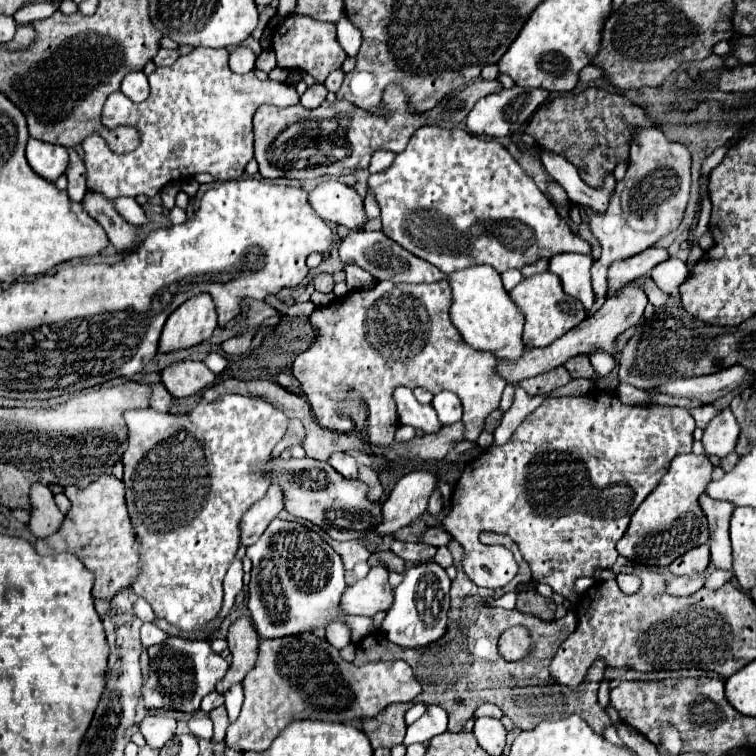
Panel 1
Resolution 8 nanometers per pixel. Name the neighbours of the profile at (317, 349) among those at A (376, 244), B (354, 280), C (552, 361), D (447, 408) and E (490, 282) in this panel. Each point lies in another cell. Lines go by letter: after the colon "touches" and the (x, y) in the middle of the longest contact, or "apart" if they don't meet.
A: touches (412, 283)
B: touches (363, 289)
C: touches (498, 374)
D: touches (457, 396)
E: touches (458, 330)

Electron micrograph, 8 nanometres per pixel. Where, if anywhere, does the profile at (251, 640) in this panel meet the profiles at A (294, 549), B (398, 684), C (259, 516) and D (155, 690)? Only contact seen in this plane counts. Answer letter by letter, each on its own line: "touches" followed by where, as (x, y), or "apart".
A: touches (255, 629)
B: touches (254, 664)
C: apart
D: touches (223, 677)

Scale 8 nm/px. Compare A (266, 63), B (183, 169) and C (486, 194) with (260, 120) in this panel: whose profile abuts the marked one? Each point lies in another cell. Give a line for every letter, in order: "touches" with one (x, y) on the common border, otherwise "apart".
A: apart
B: touches (254, 114)
C: touches (410, 138)

